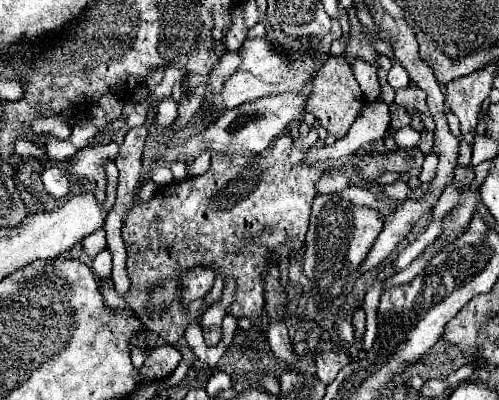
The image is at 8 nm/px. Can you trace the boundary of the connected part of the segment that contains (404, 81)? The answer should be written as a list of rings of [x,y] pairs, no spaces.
[[[393,65],[389,75],[387,75],[387,83],[393,89],[405,89],[405,87],[409,87],[409,75],[401,65]]]

